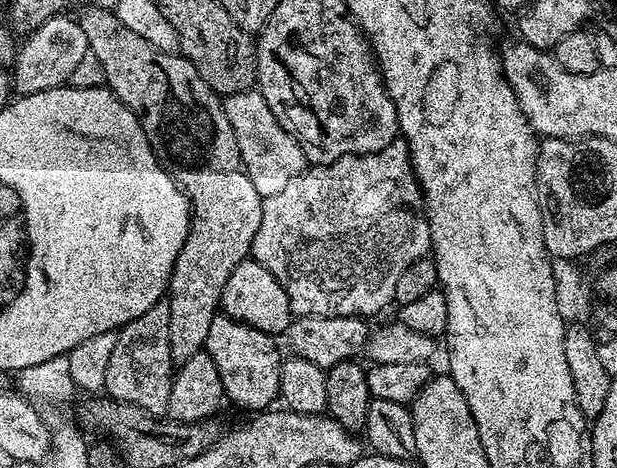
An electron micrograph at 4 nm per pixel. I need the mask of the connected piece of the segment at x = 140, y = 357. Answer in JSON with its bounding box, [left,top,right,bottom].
[104,298,175,417]

